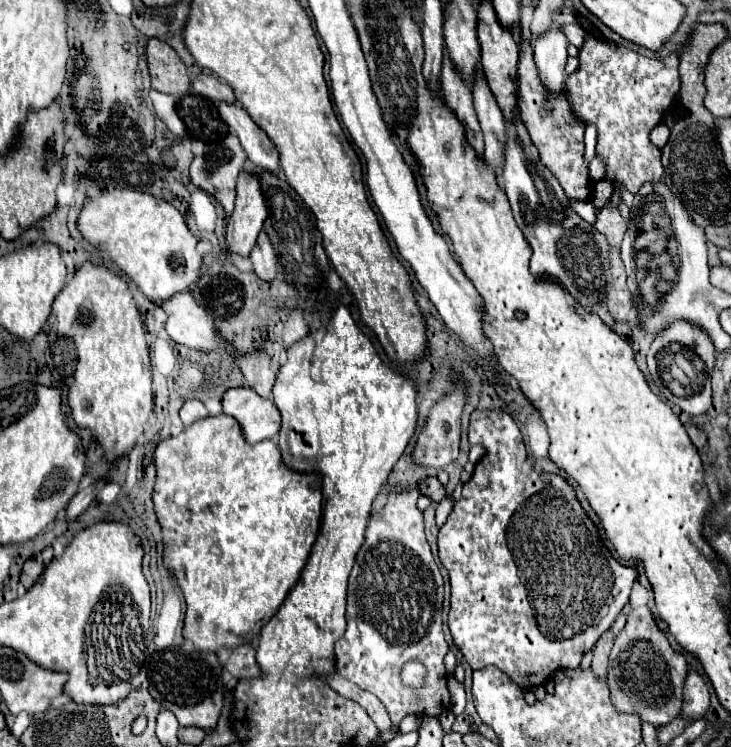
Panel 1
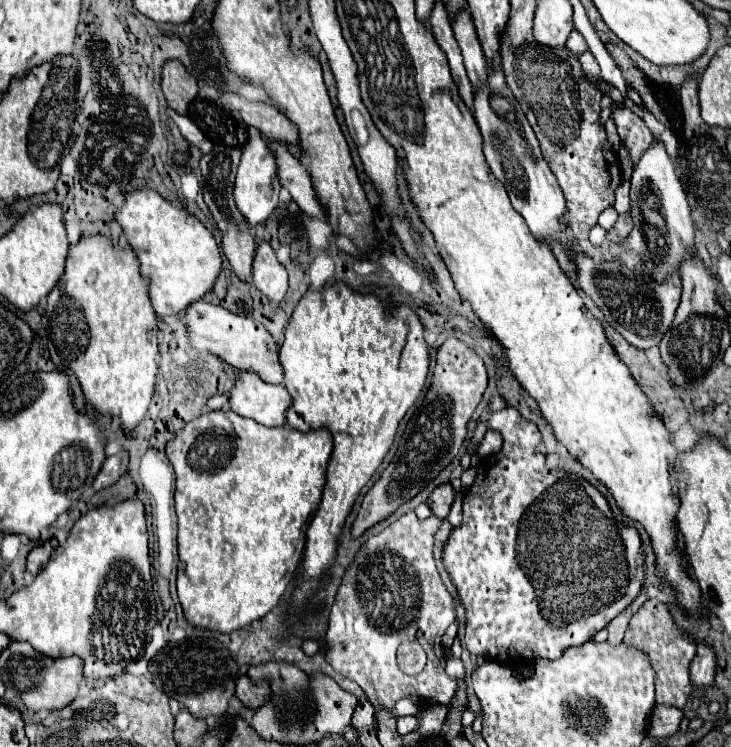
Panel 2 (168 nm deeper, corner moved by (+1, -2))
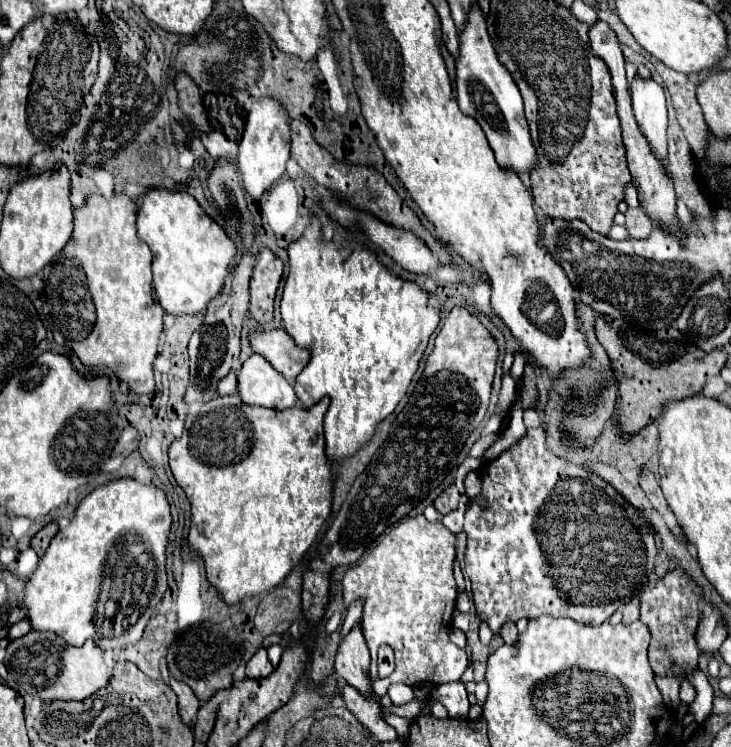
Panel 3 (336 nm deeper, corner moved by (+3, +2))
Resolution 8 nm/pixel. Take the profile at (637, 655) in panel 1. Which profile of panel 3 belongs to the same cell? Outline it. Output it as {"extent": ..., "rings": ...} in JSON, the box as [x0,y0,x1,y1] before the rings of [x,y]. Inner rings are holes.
{"extent":[639,570,701,676],"rings":[[[681,570],[667,572],[661,580],[651,580],[641,592],[641,616],[639,620],[651,630],[649,664],[657,676],[687,676],[697,670],[699,648],[695,632],[699,624],[699,602],[701,588]]]}

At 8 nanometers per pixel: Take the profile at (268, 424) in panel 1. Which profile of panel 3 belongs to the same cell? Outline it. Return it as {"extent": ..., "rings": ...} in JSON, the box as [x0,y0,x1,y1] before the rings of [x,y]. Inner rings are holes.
{"extent":[237,354,297,410],"rings":[[[253,354],[237,374],[237,392],[249,406],[287,410],[297,404],[293,386],[259,354]]]}

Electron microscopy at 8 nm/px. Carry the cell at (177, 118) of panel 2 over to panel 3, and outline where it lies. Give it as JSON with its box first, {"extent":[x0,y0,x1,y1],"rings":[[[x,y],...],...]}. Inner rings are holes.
{"extent":[201,132,237,164],"rings":[[[201,132],[201,140],[213,158],[229,158],[233,164],[237,162],[237,144],[227,140],[221,132]]]}

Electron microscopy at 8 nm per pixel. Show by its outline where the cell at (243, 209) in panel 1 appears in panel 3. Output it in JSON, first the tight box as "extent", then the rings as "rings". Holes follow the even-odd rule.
{"extent":[237,98,291,202],"rings":[[[271,98],[257,100],[247,116],[247,126],[245,126],[243,138],[239,142],[237,166],[241,172],[243,188],[255,202],[259,202],[261,196],[269,188],[273,188],[285,174],[287,160],[289,160],[289,142],[291,142],[291,132],[289,132],[287,120],[289,120],[289,116],[287,116],[285,108],[277,100],[271,100]]]}

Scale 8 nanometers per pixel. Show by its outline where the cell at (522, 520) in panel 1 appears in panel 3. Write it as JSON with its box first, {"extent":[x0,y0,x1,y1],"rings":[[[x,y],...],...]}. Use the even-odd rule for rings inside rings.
{"extent":[463,428,657,632],"rings":[[[527,428],[527,434],[517,444],[513,444],[509,450],[505,450],[499,458],[487,462],[487,466],[481,474],[481,482],[483,482],[481,496],[483,496],[485,504],[481,506],[479,502],[471,502],[467,512],[465,512],[465,526],[463,526],[463,532],[467,534],[465,572],[467,572],[467,578],[471,582],[471,598],[475,604],[477,618],[479,618],[479,622],[485,622],[493,632],[499,632],[501,626],[507,622],[515,624],[521,618],[531,620],[531,618],[537,618],[541,614],[549,614],[553,618],[571,618],[571,620],[585,624],[585,626],[597,626],[597,624],[603,624],[605,620],[609,620],[611,614],[621,604],[629,602],[645,586],[649,574],[653,572],[653,560],[657,554],[653,530],[649,528],[647,520],[609,482],[587,472],[583,466],[567,462],[567,460],[555,456],[553,452],[549,452],[545,446],[545,430],[543,428]]]}

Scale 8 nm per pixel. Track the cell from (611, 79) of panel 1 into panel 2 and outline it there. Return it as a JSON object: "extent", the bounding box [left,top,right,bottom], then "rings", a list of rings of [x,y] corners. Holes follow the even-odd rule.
{"extent":[613,106,653,164],"rings":[[[621,106],[613,112],[613,118],[615,118],[615,124],[617,124],[617,132],[619,132],[619,138],[621,142],[629,148],[631,152],[631,160],[637,164],[639,160],[639,152],[643,152],[643,148],[647,148],[647,144],[651,144],[653,140],[653,134],[651,130],[645,126],[645,122],[635,116],[629,108]]]}

